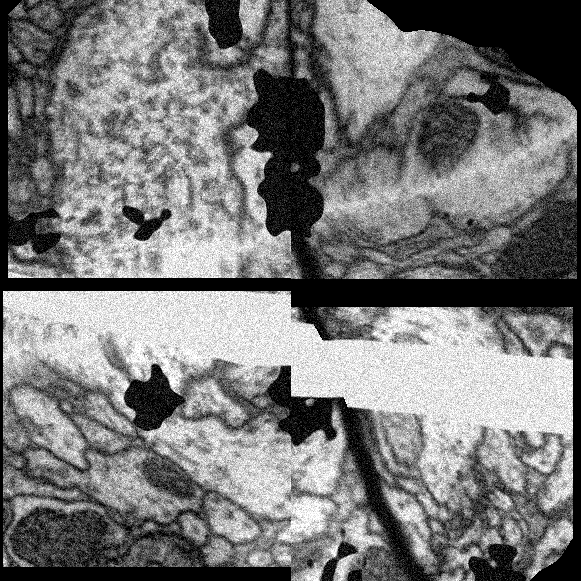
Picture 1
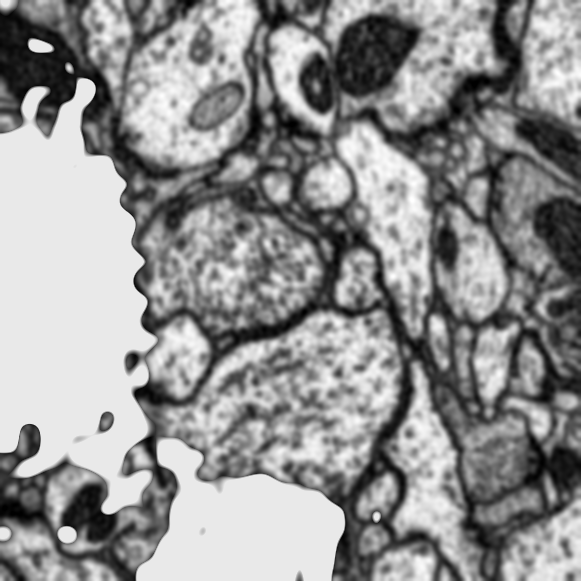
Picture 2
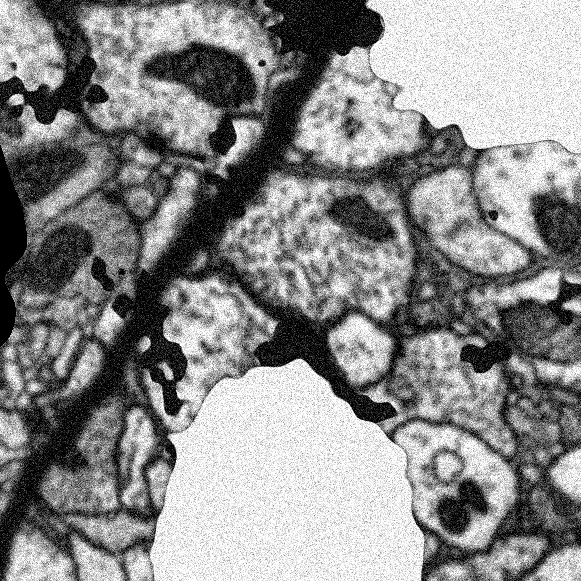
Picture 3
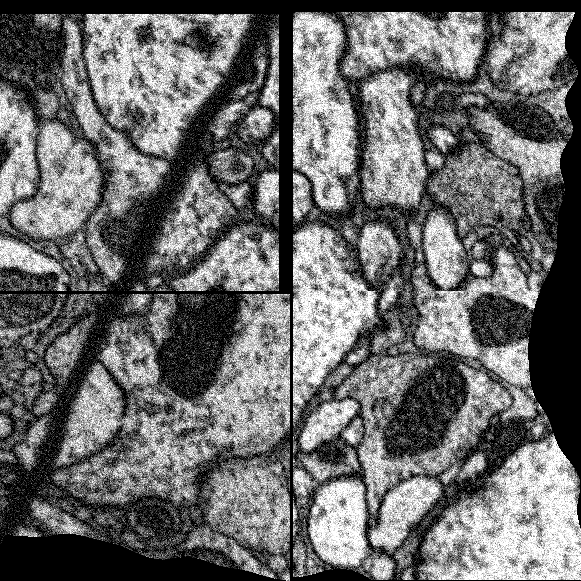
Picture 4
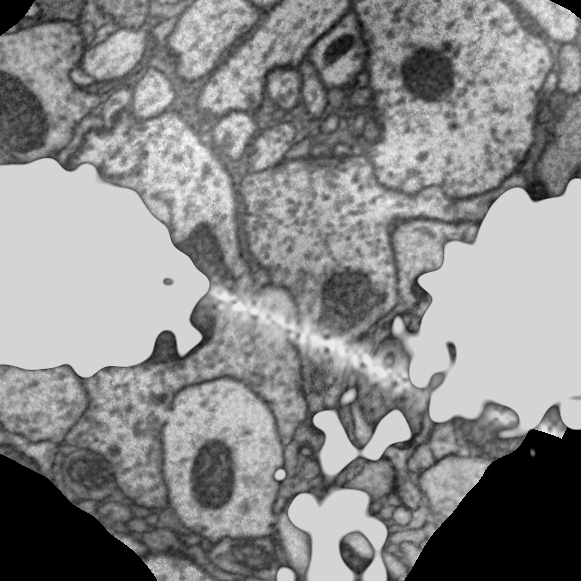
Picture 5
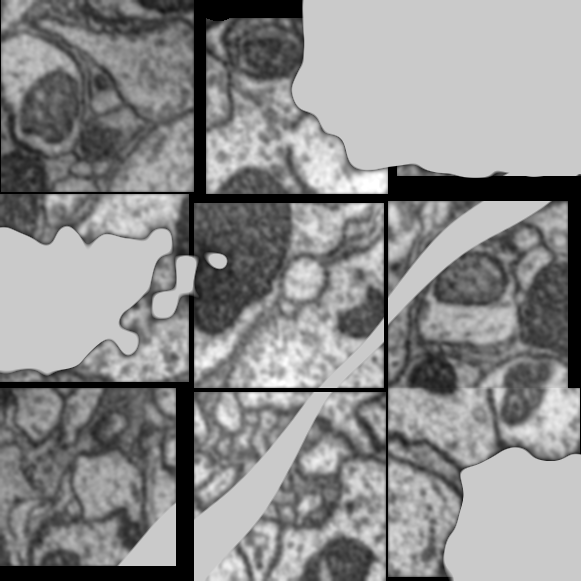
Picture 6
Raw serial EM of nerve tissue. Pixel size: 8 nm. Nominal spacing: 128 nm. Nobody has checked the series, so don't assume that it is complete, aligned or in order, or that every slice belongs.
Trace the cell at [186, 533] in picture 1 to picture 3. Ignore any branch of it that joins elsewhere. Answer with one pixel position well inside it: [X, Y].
[140, 201]

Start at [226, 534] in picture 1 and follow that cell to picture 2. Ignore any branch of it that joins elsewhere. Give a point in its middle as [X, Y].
[441, 189]

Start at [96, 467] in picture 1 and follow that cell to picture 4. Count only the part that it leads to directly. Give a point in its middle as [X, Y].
[394, 173]

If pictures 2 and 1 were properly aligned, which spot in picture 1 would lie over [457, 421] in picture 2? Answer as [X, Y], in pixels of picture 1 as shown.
[46, 379]

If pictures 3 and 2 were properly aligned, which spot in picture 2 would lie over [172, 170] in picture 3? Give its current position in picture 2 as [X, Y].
[454, 145]

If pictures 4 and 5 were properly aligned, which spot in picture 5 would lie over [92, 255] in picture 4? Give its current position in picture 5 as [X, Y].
[380, 319]

